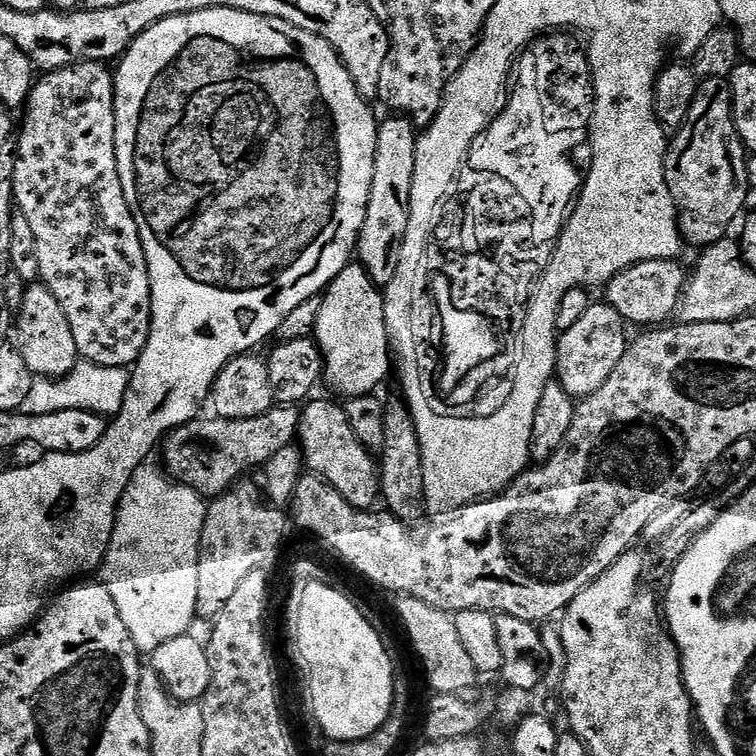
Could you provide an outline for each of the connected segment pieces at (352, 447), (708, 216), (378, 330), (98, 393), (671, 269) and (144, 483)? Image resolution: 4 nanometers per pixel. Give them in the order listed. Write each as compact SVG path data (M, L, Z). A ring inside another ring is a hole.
M309 399L300 413L298 447L304 453L307 471L338 490L338 494L342 494L350 506L375 509L380 500L380 473L373 453L361 440L354 438L348 416L335 399L316 399Z
M710 78L697 87L688 120L671 137L668 153L664 155L664 181L676 203L676 221L685 245L693 244L696 250L703 250L717 244L731 233L728 231L732 223L741 219L740 211L750 195L748 156L732 117L732 86L727 79Z
M353 262L328 284L320 301L322 310L318 314L314 339L324 356L323 383L328 383L340 398L373 395L388 372L390 376L390 349L381 289L359 262Z
M77 362L74 370L70 370L70 374L65 376L35 377L30 386L30 394L26 394L26 402L22 411L28 416L41 416L62 410L90 410L99 416L112 418L122 410L129 379L130 372L126 368L107 368L97 364Z
M679 259L651 260L638 262L622 270L622 274L618 274L606 285L606 303L618 310L620 317L629 325L660 326L671 321L680 306L680 297L684 294L686 283L686 268L684 272L680 263Z
M159 467L156 468L139 468L130 478L116 511L110 546L98 572L106 590L110 590L110 598L114 598L114 606L118 606L118 614L122 614L126 630L130 630L130 638L134 638L134 646L141 654L154 653L162 642L185 635L191 629L188 627L192 620L197 619L198 558L206 511L205 497L199 496L185 484L176 483Z

